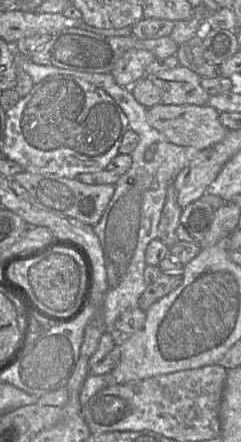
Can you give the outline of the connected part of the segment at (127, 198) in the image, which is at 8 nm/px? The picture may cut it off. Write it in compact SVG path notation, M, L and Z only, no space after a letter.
M23 58L23 68L34 84L51 75L70 73L101 88L119 105L128 118L130 129L139 136L138 145L130 153L132 158L130 169L119 177L113 197L100 221L93 226L103 249L107 271L108 289L104 299L106 331L113 333L117 319L126 310L138 307L139 298L147 287L144 280L144 270L147 265L145 251L150 241L158 238L158 224L166 201L167 188L177 174L198 157L201 150L173 144L153 128L146 118L147 108L137 102L130 88L120 86L111 73L65 70L50 65L34 64L28 58Z

